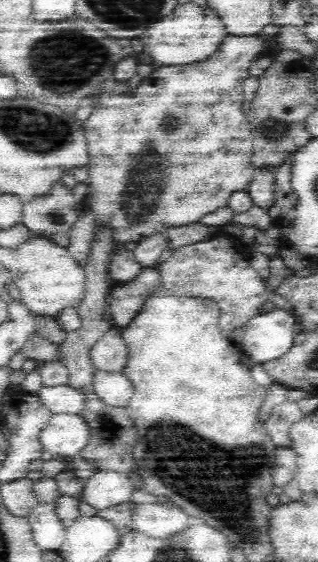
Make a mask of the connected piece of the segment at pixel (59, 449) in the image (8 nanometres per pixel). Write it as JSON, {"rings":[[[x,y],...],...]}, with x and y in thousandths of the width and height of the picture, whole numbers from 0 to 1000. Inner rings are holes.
{"rings":[[[230,735],[164,737],[119,776],[129,797],[189,817],[233,808],[248,811],[277,779],[274,753],[255,738]]]}

